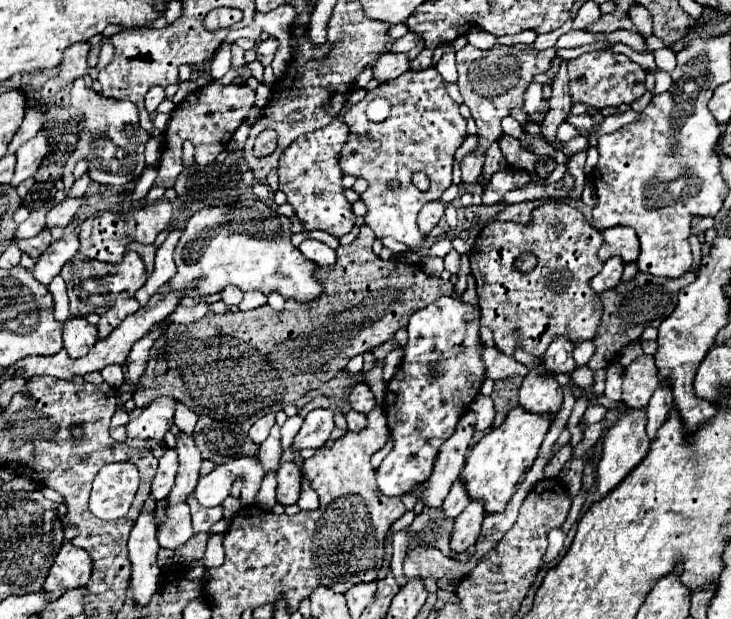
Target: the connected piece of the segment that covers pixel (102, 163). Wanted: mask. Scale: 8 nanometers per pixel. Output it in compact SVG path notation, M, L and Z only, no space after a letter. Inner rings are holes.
M76 79L72 85L72 107L84 115L84 121L80 123L80 141L76 143L76 149L72 151L66 173L74 169L76 161L86 159L90 177L96 183L102 185L114 185L122 187L134 179L140 177L144 163L144 145L148 141L148 133L138 125L138 109L134 103L128 101L114 101L100 97L96 91L88 89L84 85L84 79Z

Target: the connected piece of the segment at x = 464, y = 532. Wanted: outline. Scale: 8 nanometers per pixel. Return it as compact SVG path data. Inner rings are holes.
M472 501L454 521L454 529L450 535L450 557L454 559L458 553L466 551L476 543L480 535L480 527L484 521L484 509L480 501Z

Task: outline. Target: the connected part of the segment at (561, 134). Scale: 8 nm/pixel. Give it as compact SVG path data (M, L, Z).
M564 122L558 127L557 139L562 144L566 144L578 135L580 135L580 133L577 128L568 122Z

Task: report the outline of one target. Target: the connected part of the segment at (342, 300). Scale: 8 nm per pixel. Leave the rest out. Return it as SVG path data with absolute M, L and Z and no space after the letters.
M368 225L360 227L360 235L354 243L338 247L336 265L318 267L318 279L322 285L326 285L326 295L322 295L318 301L312 301L310 305L286 301L286 309L282 313L272 311L270 305L262 305L246 313L206 313L200 321L190 325L172 323L166 335L162 335L150 351L146 373L134 395L136 407L144 409L156 397L170 395L198 415L208 415L218 421L242 423L272 403L290 405L308 391L318 389L338 371L346 369L352 357L372 351L376 345L392 339L400 327L406 327L412 313L434 303L442 295L452 295L454 285L450 285L450 281L426 275L418 265L408 265L400 259L384 261L376 257L372 253L375 238Z

